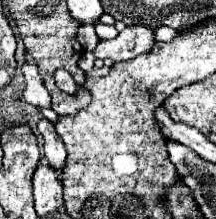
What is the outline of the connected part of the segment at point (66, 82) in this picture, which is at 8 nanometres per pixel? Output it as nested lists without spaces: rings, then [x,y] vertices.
[[[57,69],[57,71],[55,71],[55,81],[57,81],[57,87],[63,89],[65,93],[75,93],[75,89],[77,89],[73,77],[71,77],[69,71],[65,71],[65,69]]]

